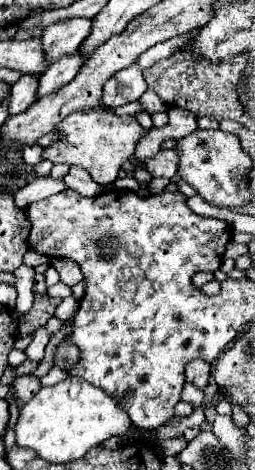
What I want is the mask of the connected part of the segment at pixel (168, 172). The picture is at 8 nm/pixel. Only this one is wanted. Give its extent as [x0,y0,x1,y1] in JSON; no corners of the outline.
[141,148,177,176]

